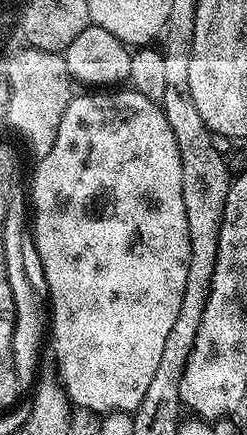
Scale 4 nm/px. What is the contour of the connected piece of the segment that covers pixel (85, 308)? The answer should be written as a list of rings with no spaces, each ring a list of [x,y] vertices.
[[[87,90],[84,96],[72,95],[69,106],[65,108],[65,114],[57,128],[57,138],[53,138],[53,150],[49,154],[38,157],[39,165],[35,168],[35,177],[31,180],[30,207],[33,209],[33,235],[36,246],[38,262],[42,268],[41,280],[45,285],[46,295],[49,297],[49,336],[55,339],[55,356],[59,359],[58,377],[63,382],[63,388],[67,391],[72,405],[76,409],[88,408],[91,412],[106,414],[108,412],[134,413],[141,406],[141,398],[145,398],[145,390],[149,390],[149,382],[153,382],[153,373],[157,371],[161,359],[161,353],[165,346],[165,338],[169,338],[169,330],[173,330],[173,322],[177,322],[177,310],[181,310],[181,294],[185,294],[185,274],[189,274],[189,222],[185,222],[185,198],[181,198],[181,150],[177,150],[177,138],[165,118],[162,107],[148,96],[134,90],[127,92],[115,92],[119,90]]]

